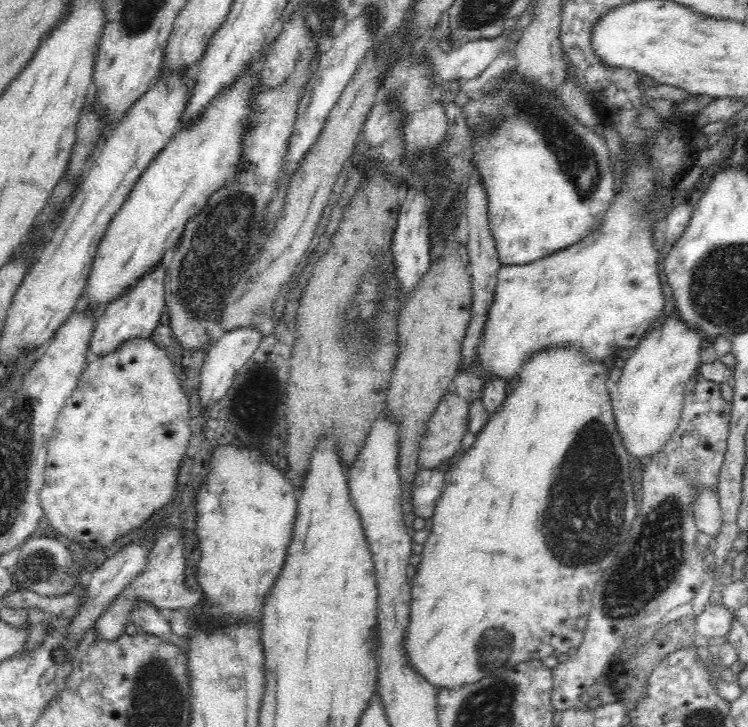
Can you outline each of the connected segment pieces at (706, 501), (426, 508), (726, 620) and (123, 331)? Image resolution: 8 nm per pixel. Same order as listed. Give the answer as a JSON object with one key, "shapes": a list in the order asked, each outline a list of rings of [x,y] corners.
{"shapes":[[[[706,487],[697,492],[693,500],[695,523],[699,532],[708,534],[715,540],[720,534],[722,511],[719,505],[719,493]]],[[[439,467],[420,469],[413,478],[411,503],[416,517],[430,519],[446,484],[447,473]]],[[[710,602],[697,617],[695,631],[708,640],[727,635],[731,628],[732,616],[723,603]]],[[[167,260],[158,262],[150,272],[146,272],[142,278],[138,278],[134,284],[130,284],[126,290],[122,290],[114,300],[110,300],[100,316],[90,337],[89,356],[104,356],[110,350],[114,350],[120,342],[130,338],[148,338],[152,330],[156,328],[162,311],[165,308],[164,302],[164,278],[166,276]]]]}

